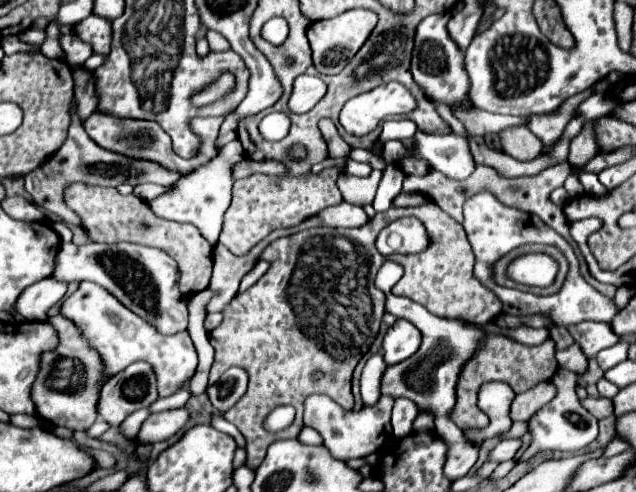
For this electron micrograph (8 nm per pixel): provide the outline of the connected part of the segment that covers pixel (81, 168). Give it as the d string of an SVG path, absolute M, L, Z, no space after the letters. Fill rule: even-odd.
M73 98L71 110L69 110L71 124L69 124L67 138L65 138L63 146L55 154L51 154L43 164L39 164L35 170L25 174L25 190L31 194L31 198L35 200L37 206L57 214L67 224L83 226L79 216L65 204L65 190L75 182L81 182L87 186L113 186L115 188L119 184L137 186L143 182L171 186L179 180L179 178L175 178L175 172L167 172L165 168L159 168L159 164L147 164L147 160L127 160L125 156L115 156L115 152L107 152L105 148L99 148L97 144L93 144L93 140L85 134L83 126L79 124L75 110L77 110L77 104Z

